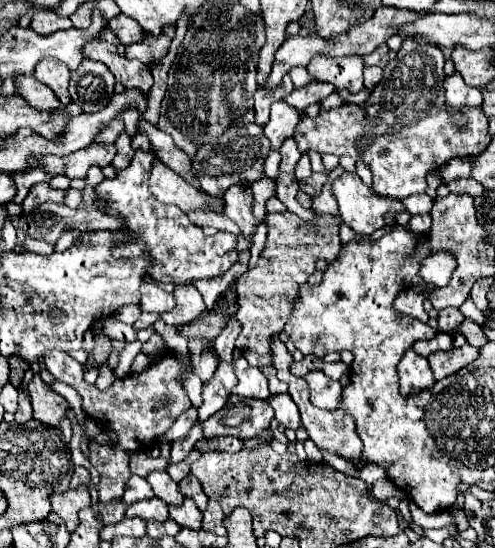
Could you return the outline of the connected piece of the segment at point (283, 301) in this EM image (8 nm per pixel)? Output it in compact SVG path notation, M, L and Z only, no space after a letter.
M284 211L266 217L268 241L254 269L248 269L238 277L238 319L242 331L236 339L236 347L252 367L270 365L270 331L282 331L298 297L298 289L308 281L316 269L318 259L332 263L340 251L340 219L334 215L320 215L306 223L298 215Z

